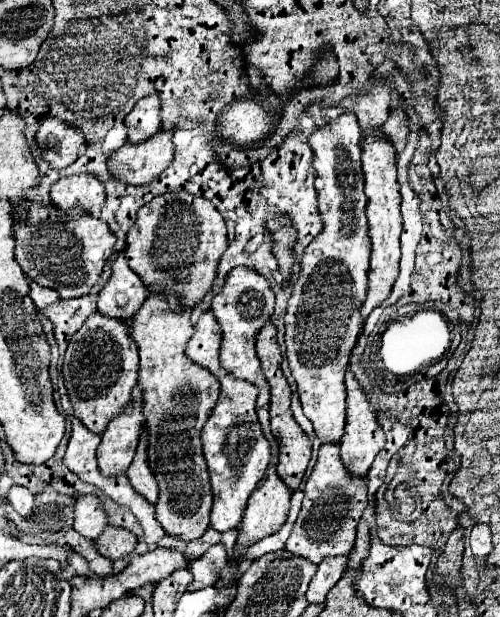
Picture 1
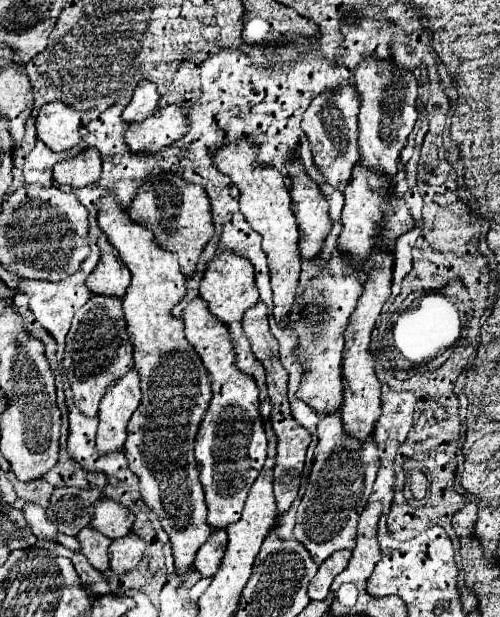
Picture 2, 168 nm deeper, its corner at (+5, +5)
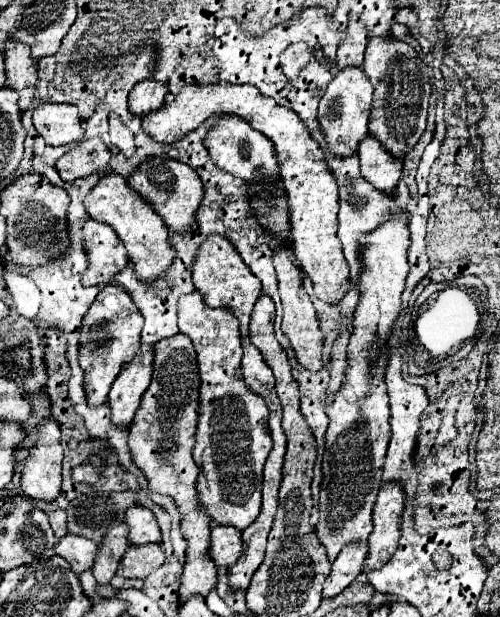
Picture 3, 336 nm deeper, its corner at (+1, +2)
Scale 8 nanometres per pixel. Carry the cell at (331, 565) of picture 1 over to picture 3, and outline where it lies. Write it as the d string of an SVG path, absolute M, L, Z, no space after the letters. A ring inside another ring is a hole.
M367 542L365 544L347 544L337 560L333 562L331 574L327 576L325 584L323 584L323 596L325 598L333 598L337 596L341 590L345 590L361 572L363 560L367 556Z

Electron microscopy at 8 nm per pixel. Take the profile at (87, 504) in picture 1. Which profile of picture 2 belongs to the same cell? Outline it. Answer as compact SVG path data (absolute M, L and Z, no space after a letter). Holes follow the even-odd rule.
M111 499L97 501L95 519L91 521L91 525L97 531L105 533L111 539L119 539L133 531L133 523L135 523L135 515L123 503L117 503Z

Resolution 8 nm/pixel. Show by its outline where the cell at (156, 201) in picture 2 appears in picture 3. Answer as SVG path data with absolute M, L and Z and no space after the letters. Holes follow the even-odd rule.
M153 158L139 166L139 170L129 178L131 188L151 204L151 208L163 218L171 232L189 232L197 220L197 208L203 200L203 184L193 168L169 158Z

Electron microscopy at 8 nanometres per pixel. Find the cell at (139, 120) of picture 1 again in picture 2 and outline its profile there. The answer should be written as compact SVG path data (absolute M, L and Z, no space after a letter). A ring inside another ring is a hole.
M143 79L135 87L133 97L131 97L129 105L123 109L121 117L127 123L139 123L139 121L143 121L145 117L149 117L157 109L157 103L159 103L159 93L157 93L155 83Z

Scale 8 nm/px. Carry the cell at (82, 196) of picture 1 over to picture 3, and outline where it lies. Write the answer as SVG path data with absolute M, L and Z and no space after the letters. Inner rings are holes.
M99 138L83 140L57 160L57 172L61 180L73 182L77 178L87 178L93 172L103 172L109 164L109 158L111 152Z

